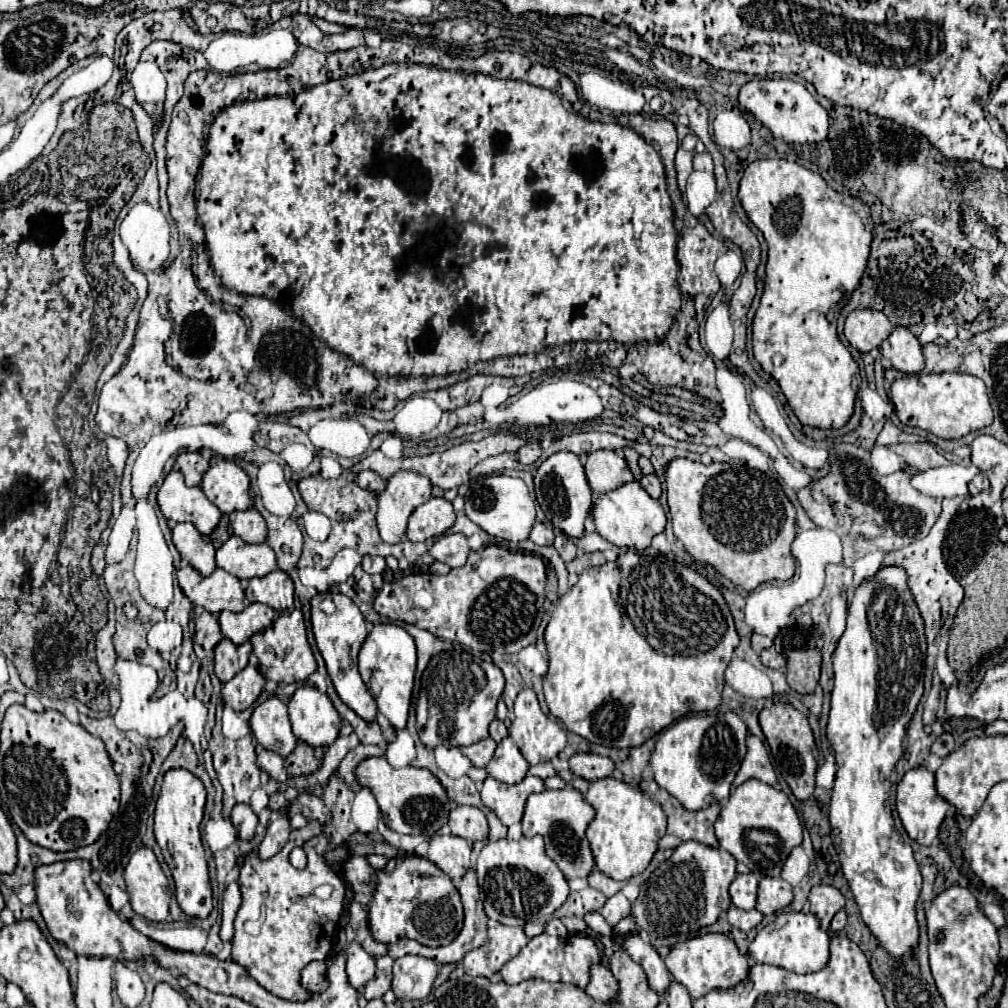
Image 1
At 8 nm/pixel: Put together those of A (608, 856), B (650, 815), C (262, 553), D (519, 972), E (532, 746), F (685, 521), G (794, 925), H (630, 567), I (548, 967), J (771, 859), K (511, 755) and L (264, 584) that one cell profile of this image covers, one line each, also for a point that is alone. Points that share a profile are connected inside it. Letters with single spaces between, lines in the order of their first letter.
A B
C
D I
E
F
G
H
J
K
L

